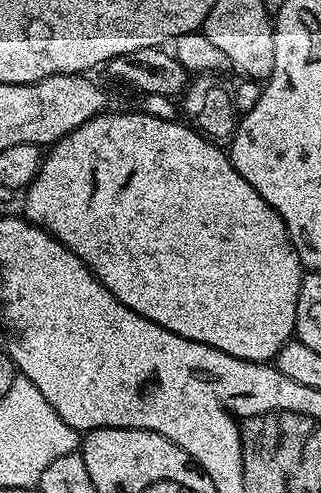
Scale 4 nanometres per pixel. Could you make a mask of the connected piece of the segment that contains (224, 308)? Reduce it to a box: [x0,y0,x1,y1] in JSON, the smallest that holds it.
[21,110,305,364]

